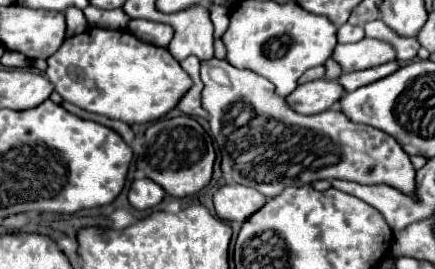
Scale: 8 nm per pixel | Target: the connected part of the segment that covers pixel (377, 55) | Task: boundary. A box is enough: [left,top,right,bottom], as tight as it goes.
[333,38,397,72]

